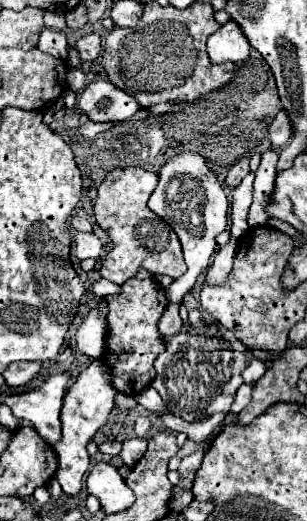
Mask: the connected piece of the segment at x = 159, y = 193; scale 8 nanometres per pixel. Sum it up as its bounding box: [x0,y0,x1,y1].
[148,151,228,303]

